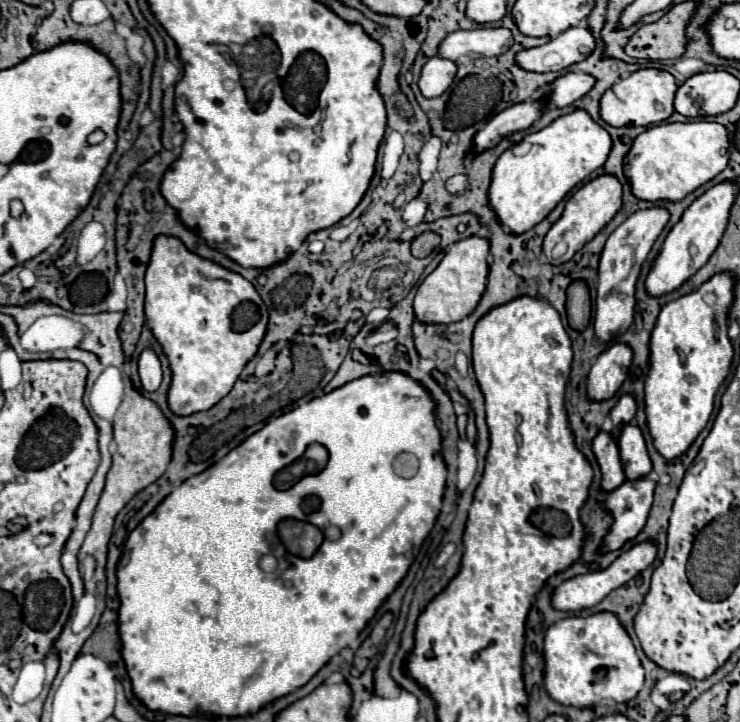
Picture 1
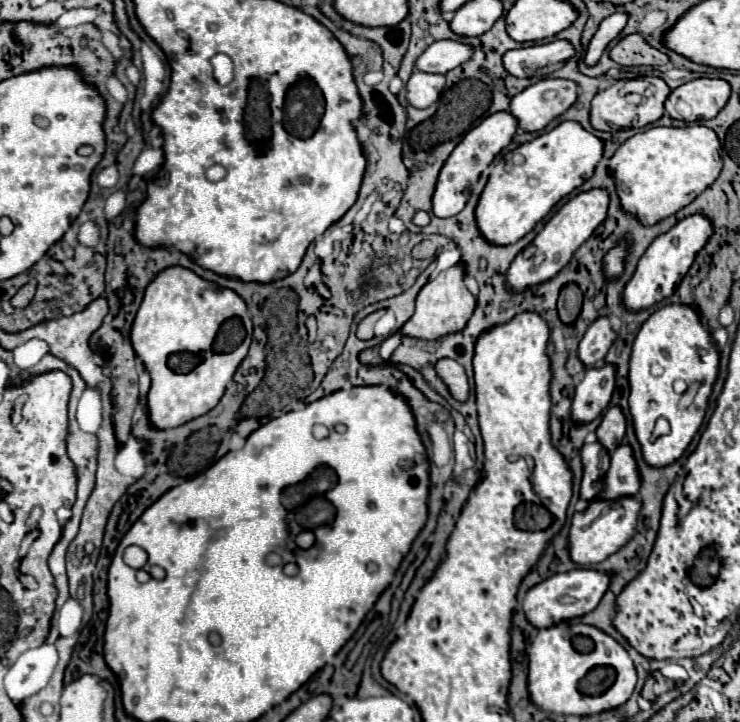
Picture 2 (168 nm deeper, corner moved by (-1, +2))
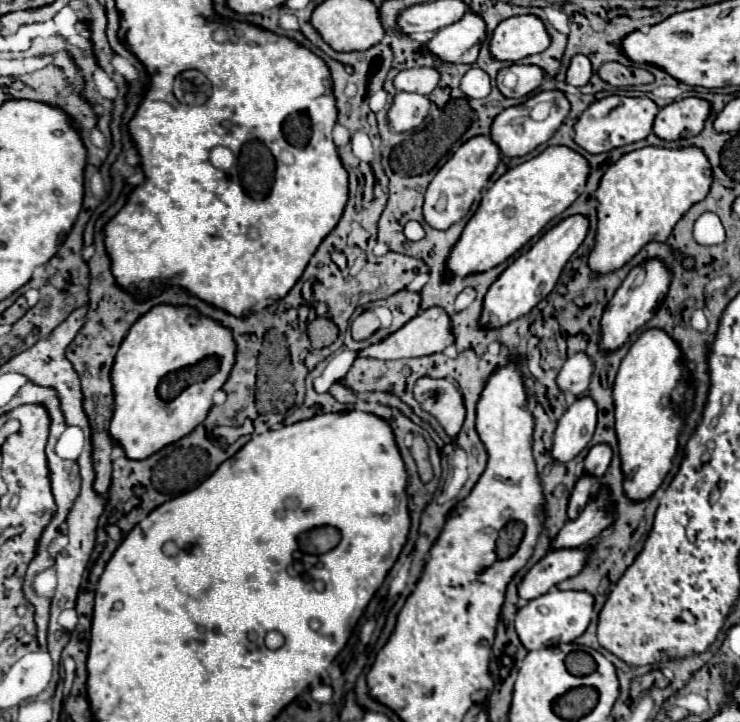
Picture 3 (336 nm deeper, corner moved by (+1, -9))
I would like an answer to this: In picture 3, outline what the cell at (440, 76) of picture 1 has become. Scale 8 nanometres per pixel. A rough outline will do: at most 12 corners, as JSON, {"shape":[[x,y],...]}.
{"shape":[[396,93],[388,111],[392,131],[410,131],[430,113],[430,99]]}

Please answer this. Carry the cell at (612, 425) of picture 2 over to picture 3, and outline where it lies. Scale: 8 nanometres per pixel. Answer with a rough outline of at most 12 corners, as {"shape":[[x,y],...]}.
{"shape":[[598,443],[584,459],[584,471],[602,477],[612,461],[610,445]]}

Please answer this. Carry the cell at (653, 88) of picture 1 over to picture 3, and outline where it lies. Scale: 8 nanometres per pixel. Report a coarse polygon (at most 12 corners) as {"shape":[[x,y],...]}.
{"shape":[[610,95],[574,125],[574,141],[604,153],[646,139],[658,105]]}

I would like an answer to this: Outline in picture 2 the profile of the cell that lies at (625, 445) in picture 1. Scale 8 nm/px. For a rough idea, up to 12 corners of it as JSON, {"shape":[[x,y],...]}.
{"shape":[[630,446],[612,454],[598,500],[636,496],[640,474]]}

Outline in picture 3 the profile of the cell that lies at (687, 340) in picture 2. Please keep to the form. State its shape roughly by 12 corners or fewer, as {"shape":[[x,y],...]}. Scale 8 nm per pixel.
{"shape":[[648,329],[614,381],[624,489],[650,497],[684,419],[682,349]]}

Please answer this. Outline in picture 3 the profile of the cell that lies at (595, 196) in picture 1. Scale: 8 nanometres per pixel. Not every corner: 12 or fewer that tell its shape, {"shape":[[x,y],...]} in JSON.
{"shape":[[588,217],[548,229],[488,289],[482,325],[538,305],[588,235]]}

